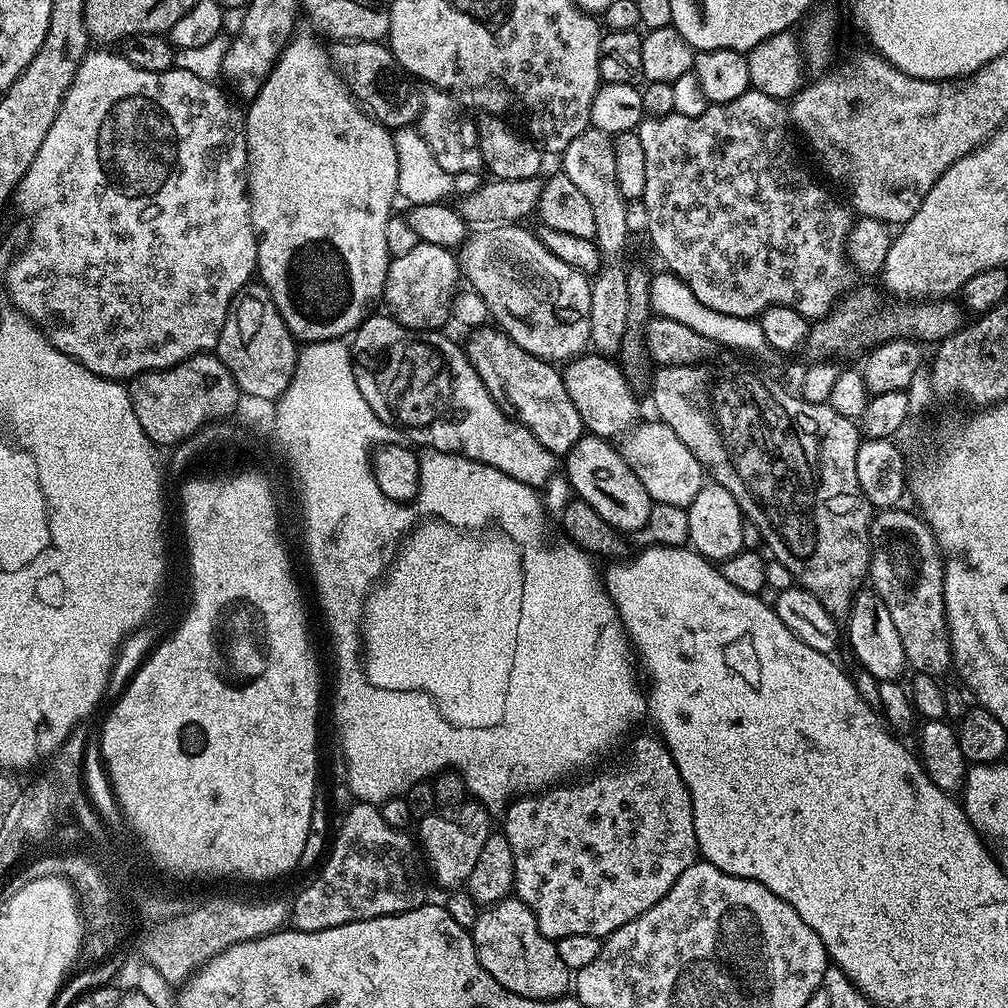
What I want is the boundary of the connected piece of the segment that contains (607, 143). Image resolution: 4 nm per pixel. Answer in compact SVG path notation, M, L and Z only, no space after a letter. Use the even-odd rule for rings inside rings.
M589 126L585 132L578 134L570 146L562 153L564 168L562 174L578 186L579 192L590 202L594 213L595 241L600 246L601 253L620 252L624 243L630 240L626 228L627 203L618 190L616 171L614 170L613 137L607 132Z

